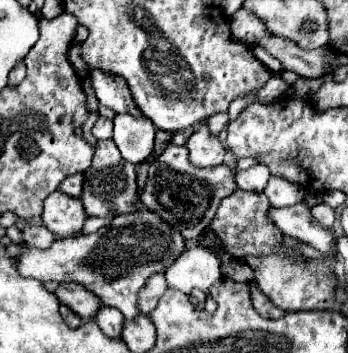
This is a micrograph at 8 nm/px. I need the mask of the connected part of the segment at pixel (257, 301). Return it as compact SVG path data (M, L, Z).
M250 282L250 292L252 292L252 304L260 312L260 316L264 316L264 318L280 318L280 316L284 316L284 312L280 312L280 308L276 308L270 302L270 298L258 288L256 282Z

